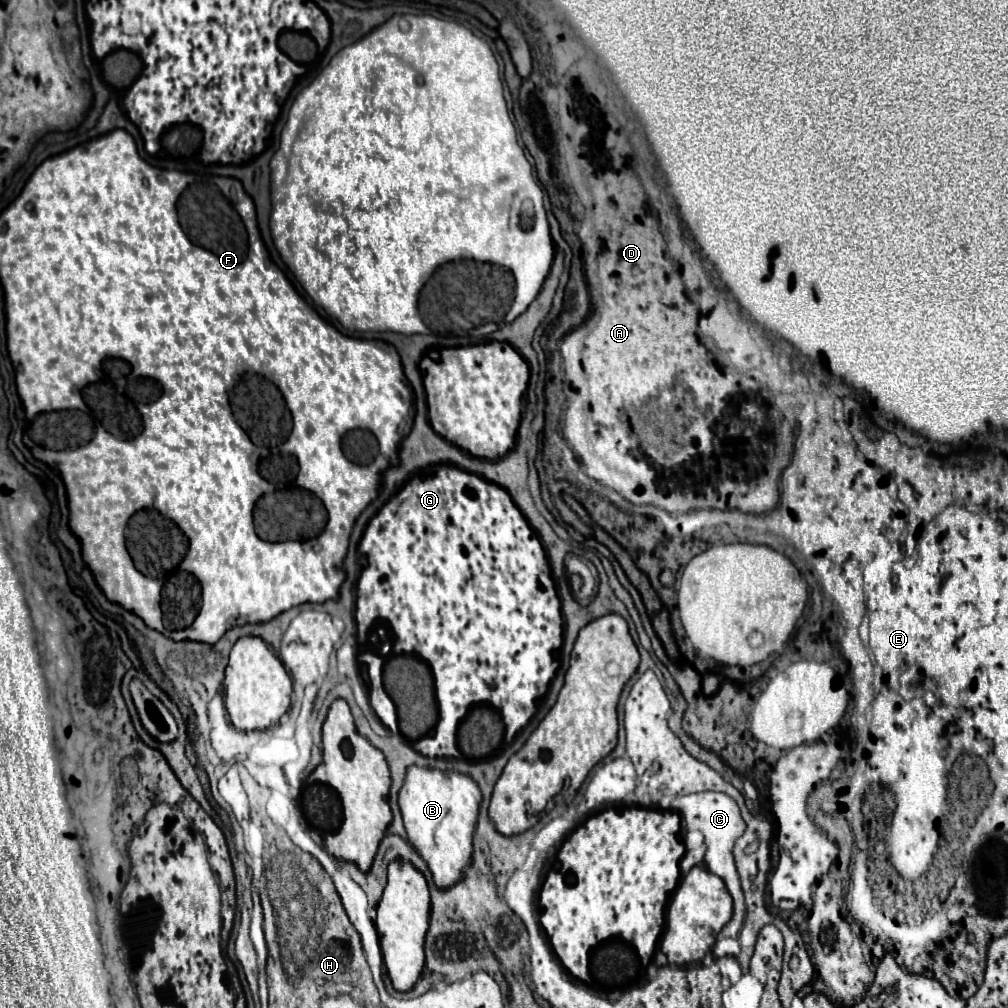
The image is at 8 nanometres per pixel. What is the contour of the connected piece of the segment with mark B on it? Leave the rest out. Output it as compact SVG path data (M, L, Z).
M410 766L406 770L404 784L398 792L404 828L408 832L408 842L428 864L438 888L450 888L456 884L456 880L460 880L464 870L470 866L472 836L476 830L480 800L482 794L478 784L466 774L420 766Z

